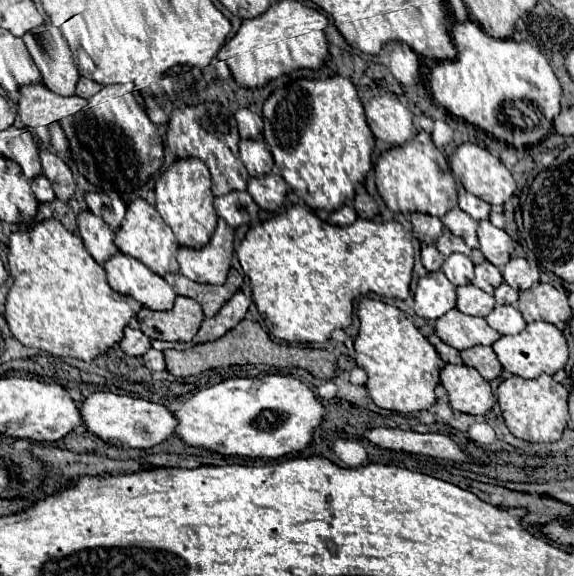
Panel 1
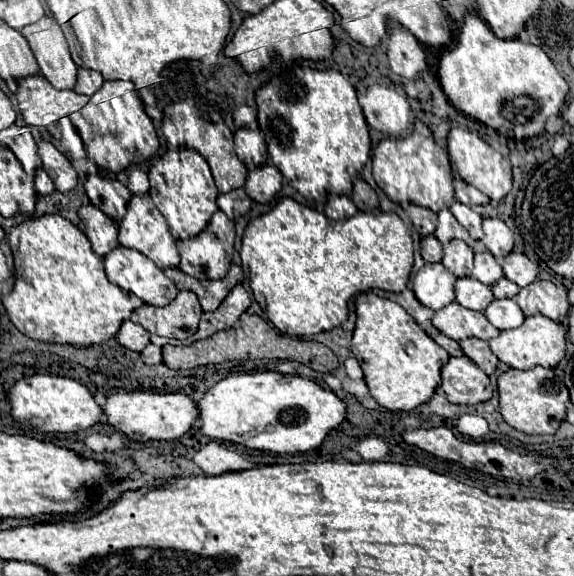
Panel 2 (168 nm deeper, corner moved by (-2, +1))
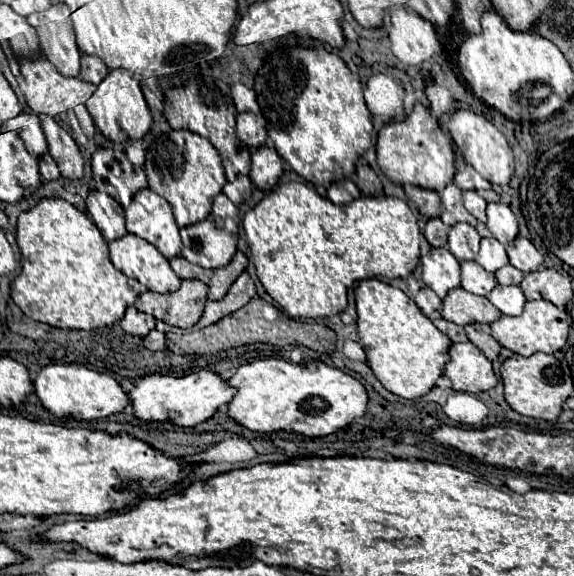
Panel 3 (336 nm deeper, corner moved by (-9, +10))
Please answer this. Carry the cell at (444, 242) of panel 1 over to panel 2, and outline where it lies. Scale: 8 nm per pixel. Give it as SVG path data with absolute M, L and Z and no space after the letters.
M450 210L438 212L438 228L436 228L434 236L436 236L442 244L448 244L450 240L462 240L462 242L468 242L468 246L474 246L474 240L472 240L470 234L464 230L464 226L458 224L458 220L452 216Z

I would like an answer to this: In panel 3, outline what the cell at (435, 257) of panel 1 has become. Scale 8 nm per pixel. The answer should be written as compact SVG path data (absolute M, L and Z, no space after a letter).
M439 217L429 219L423 233L425 233L427 241L429 241L433 247L445 247L445 245L447 245L447 233L449 233L449 227L443 225L443 221L441 221Z

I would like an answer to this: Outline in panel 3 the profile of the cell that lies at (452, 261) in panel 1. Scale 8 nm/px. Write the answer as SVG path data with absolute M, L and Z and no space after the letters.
M455 223L449 231L447 247L459 261L473 261L479 253L479 233L467 223Z

